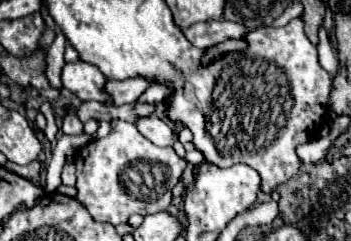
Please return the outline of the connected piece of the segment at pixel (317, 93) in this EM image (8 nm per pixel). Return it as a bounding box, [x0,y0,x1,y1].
[161,18,331,192]

